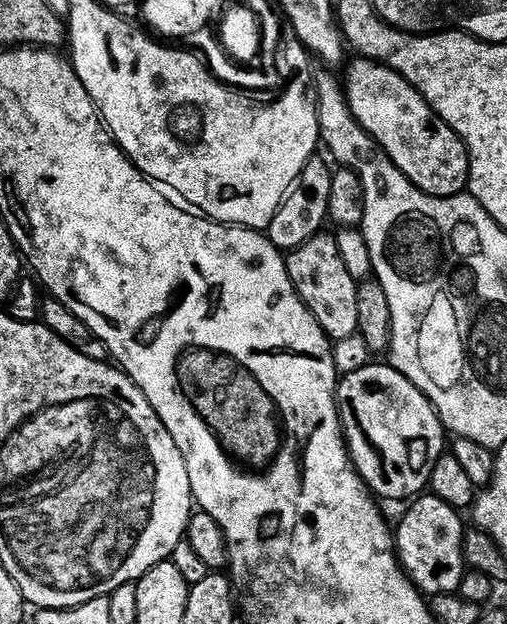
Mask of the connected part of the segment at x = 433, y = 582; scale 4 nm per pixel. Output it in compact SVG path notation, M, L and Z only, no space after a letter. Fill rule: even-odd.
M420 493L406 504L399 524L394 524L395 550L403 571L424 596L449 595L459 590L459 582L465 570L463 562L463 532L465 522L453 505L441 501L441 497Z

